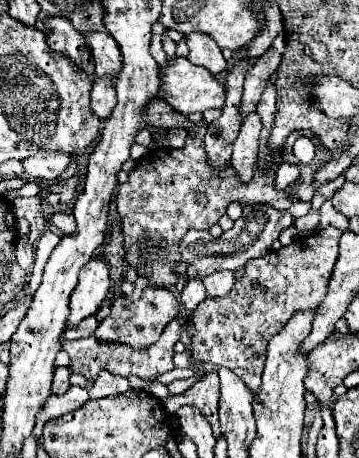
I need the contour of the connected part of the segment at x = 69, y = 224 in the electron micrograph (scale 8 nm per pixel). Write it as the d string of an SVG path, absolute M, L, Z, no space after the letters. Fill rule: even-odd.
M67 210L67 212L55 212L55 214L51 214L49 216L49 222L53 224L53 226L57 226L65 236L71 236L71 234L75 234L75 218L73 218L73 214L71 214L71 210Z

